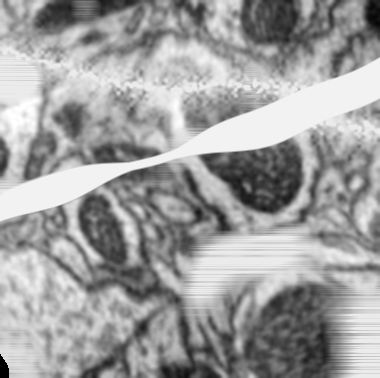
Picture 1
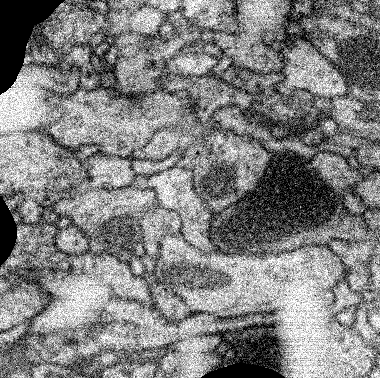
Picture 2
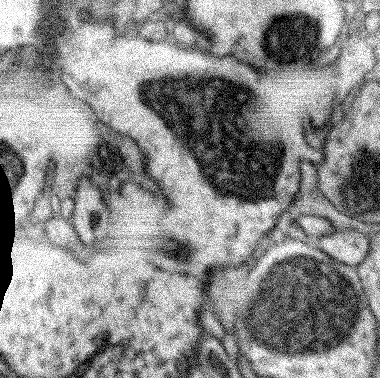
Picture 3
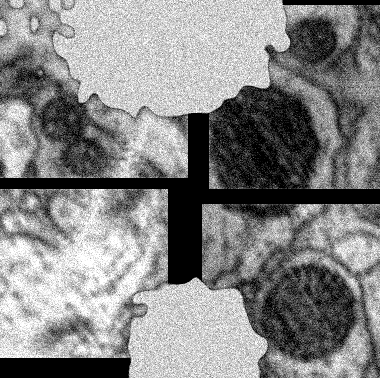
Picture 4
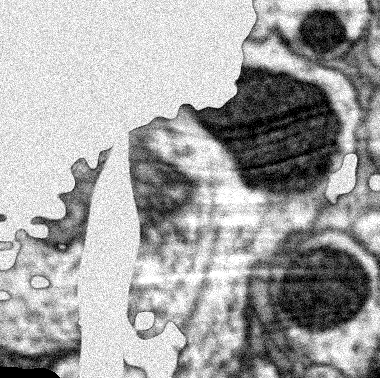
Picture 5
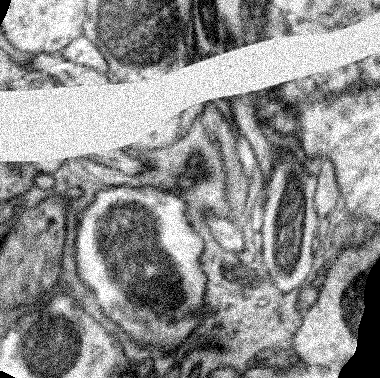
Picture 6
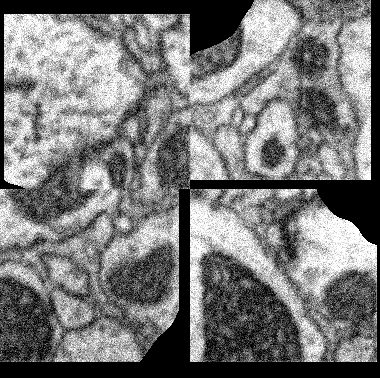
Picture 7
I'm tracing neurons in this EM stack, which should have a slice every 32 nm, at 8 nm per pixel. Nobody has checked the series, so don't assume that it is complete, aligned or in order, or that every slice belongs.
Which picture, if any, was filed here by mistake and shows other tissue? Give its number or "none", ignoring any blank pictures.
2

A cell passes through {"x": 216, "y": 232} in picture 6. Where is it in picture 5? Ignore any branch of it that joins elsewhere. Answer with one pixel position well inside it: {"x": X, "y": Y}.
{"x": 145, "y": 173}

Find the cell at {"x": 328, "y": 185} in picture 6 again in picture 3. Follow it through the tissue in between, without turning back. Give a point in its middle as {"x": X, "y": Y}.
{"x": 59, "y": 233}

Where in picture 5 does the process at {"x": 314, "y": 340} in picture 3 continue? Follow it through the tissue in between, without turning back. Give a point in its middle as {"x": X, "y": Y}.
{"x": 326, "y": 295}

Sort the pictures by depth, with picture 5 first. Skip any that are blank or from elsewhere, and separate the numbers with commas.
5, 4, 3, 7, 1, 6

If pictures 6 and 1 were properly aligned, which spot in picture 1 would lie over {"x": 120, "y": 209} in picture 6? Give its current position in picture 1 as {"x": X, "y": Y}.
{"x": 280, "y": 192}

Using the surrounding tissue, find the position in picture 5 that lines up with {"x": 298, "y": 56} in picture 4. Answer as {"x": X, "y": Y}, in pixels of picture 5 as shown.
{"x": 311, "y": 46}

